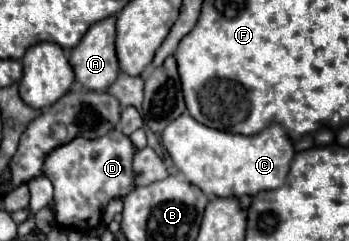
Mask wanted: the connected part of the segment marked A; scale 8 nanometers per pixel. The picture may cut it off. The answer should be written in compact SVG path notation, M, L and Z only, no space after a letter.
M115 16L95 22L81 42L69 52L75 80L89 90L109 88L117 74L119 62L115 54Z

